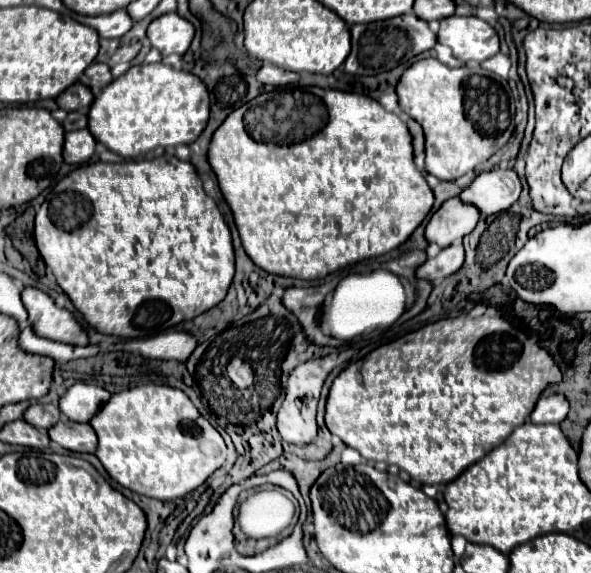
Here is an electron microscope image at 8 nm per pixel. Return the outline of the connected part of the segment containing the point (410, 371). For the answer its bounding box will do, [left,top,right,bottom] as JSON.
[325,314,561,484]

